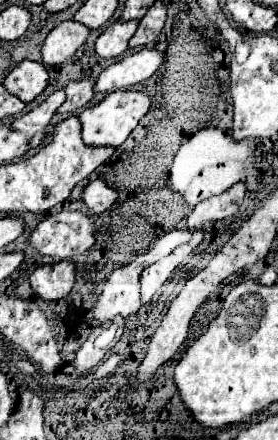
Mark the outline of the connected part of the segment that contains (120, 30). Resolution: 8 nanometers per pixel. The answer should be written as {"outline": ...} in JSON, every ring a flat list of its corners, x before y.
{"outline":[[127,21,127,23,111,23,97,39,95,39,95,53,99,57,111,59,111,57,119,57,127,51,127,41,133,37,135,29,137,29,139,21]]}

